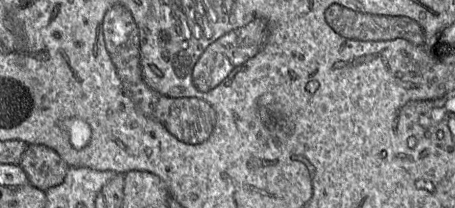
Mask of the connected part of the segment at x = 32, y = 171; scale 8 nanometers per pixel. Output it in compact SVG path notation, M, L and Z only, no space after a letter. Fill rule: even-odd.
M42 144L28 145L19 165L30 184L44 192L61 184L69 167L56 151Z

